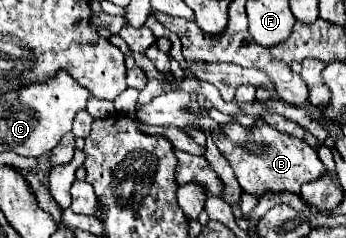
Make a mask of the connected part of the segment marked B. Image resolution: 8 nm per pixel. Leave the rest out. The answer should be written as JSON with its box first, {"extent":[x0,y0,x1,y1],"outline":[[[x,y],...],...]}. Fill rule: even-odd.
{"extent":[211,120,325,196],"outline":[[[259,120],[251,130],[247,130],[239,122],[221,126],[221,134],[211,134],[211,138],[217,144],[219,152],[223,154],[223,158],[231,164],[241,188],[253,196],[263,196],[267,192],[285,192],[285,190],[299,192],[301,184],[313,182],[321,178],[321,174],[325,172],[325,166],[319,160],[317,152],[305,140],[299,140],[289,134],[281,134],[271,126],[267,126],[263,120]],[[250,142],[262,145],[264,152],[255,154],[246,150],[244,146]]]}

